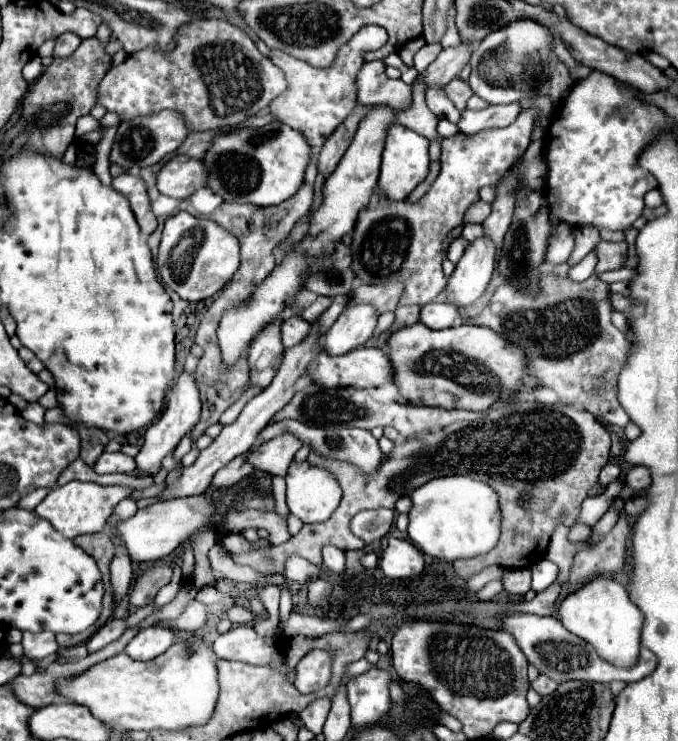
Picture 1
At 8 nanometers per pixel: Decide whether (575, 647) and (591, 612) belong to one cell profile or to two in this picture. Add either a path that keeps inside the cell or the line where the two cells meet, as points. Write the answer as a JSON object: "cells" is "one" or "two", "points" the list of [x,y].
{"cells":"two","points":[[559,617],[566,630],[589,642],[601,657],[615,663],[615,665],[621,667],[634,665],[638,659],[641,646]]}

